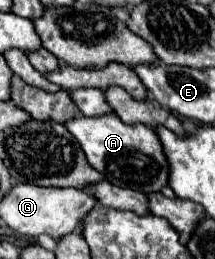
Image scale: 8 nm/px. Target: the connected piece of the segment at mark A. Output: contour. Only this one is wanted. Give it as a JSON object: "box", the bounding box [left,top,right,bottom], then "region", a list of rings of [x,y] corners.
{"box":[64,114,168,194],"region":[[[102,114],[94,118],[74,116],[64,126],[80,142],[88,164],[96,168],[110,184],[134,188],[144,194],[158,192],[166,186],[168,162],[162,152],[162,144],[152,128],[144,124],[124,124],[116,114]]]}

